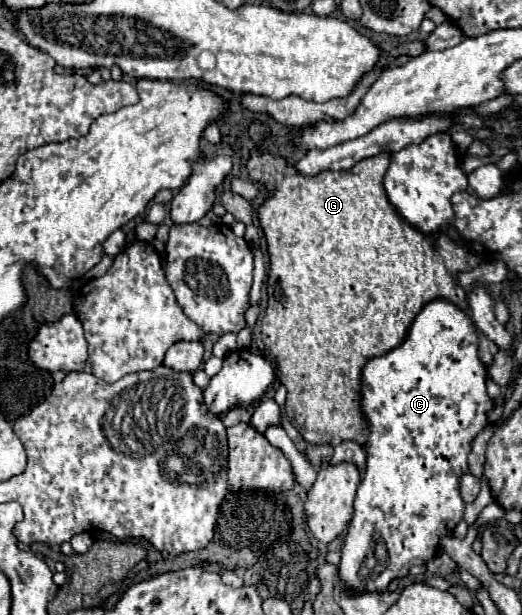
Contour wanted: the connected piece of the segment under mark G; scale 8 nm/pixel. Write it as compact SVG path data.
M264 148L262 150L252 150L250 152L250 158L246 162L246 170L248 170L250 180L262 184L268 190L268 198L258 206L258 220L260 220L260 226L264 230L264 236L266 236L266 242L268 242L268 254L270 254L268 308L266 308L266 314L262 318L262 342L274 354L276 364L278 364L278 370L280 370L280 382L288 390L286 404L284 404L286 414L288 414L290 422L296 426L296 430L310 444L330 444L330 446L338 446L344 440L352 440L352 442L358 442L358 444L366 444L366 440L368 440L368 424L366 424L366 420L362 416L362 410L360 410L362 366L366 364L366 360L372 358L372 356L382 356L388 350L396 348L404 340L410 324L414 322L414 318L418 316L418 312L422 310L422 306L426 302L434 300L434 298L446 298L446 300L454 302L458 308L468 310L466 294L464 294L464 290L462 290L456 274L462 272L462 270L472 270L474 266L480 264L480 258L472 250L458 248L450 240L450 236L446 232L422 234L418 228L414 228L412 224L408 224L398 214L394 210L394 206L388 202L386 190L382 186L382 178L386 174L388 166L390 166L390 156L386 156L386 152L382 152L378 156L370 156L370 158L360 160L358 164L354 164L350 170L344 170L344 172L324 170L324 172L320 172L316 176L304 176L292 164L288 164L286 158L276 158L276 156L272 156Z

